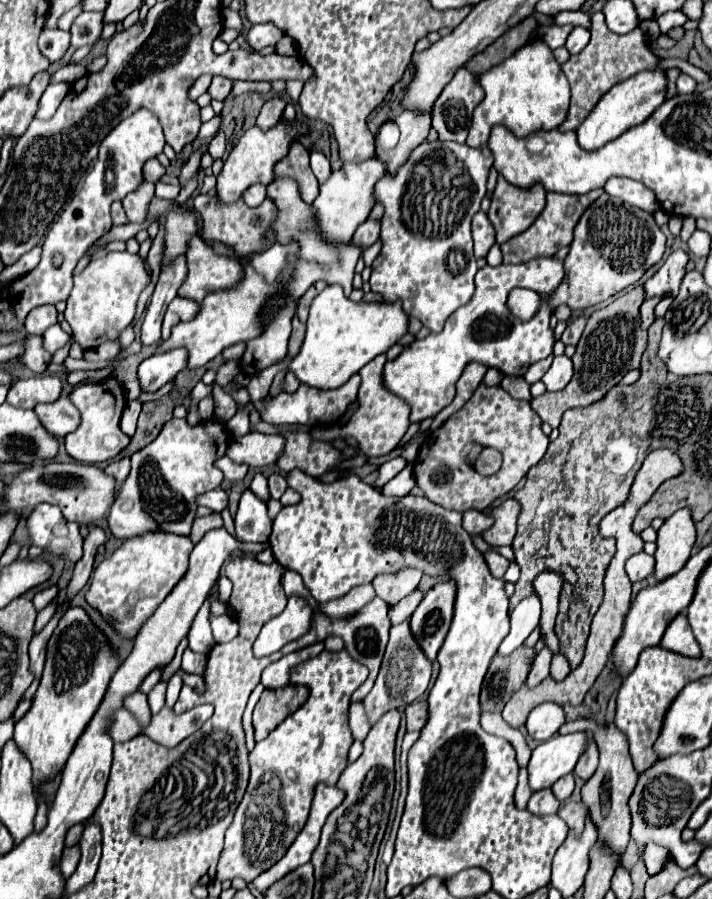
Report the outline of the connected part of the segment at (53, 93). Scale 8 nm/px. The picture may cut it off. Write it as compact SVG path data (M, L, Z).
M59 82L59 84L53 84L53 86L49 86L45 92L43 92L43 96L41 96L41 100L39 100L39 108L37 108L37 112L35 112L35 120L49 120L53 114L55 114L55 108L61 104L61 100L65 98L65 94L67 94L67 86L63 84L63 82Z

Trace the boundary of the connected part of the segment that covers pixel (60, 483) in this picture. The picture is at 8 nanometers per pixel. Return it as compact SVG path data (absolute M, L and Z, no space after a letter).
M47 462L35 464L15 478L7 480L5 488L5 508L7 510L29 510L39 502L57 504L65 516L65 520L75 520L79 526L93 526L109 512L113 500L117 496L117 482L113 476L105 474L101 468L83 462Z

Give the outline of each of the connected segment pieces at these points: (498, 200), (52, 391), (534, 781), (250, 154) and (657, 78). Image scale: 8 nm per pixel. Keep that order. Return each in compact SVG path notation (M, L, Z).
M503 176L491 196L489 220L497 232L497 240L509 240L527 230L545 208L545 188L513 188Z
M41 374L29 380L17 380L9 394L7 402L15 408L33 408L39 402L53 402L63 392L63 380L55 374Z
M585 732L553 736L547 742L539 744L527 764L531 792L549 788L561 776L569 774L575 768L579 756L585 752L585 744Z
M281 120L273 130L259 130L257 126L249 128L241 140L235 144L235 148L229 152L225 164L223 164L223 170L219 172L217 176L217 200L221 200L221 204L231 204L231 202L237 202L243 192L261 182L261 184L269 184L275 176L273 176L273 164L279 162L285 154L287 154L287 148L289 148L289 138L297 138L301 132L305 130L305 126L299 126L299 124L289 124L285 120Z
M657 68L657 70L643 70L637 72L637 76L631 76L629 80L613 86L591 110L591 114L585 118L585 122L577 128L577 138L581 148L585 150L597 150L609 140L617 138L625 130L641 124L643 120L653 114L657 106L661 106L667 100L667 72Z

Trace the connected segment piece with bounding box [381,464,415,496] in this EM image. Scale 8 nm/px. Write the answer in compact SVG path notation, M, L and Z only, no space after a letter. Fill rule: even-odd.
M407 464L405 470L401 470L401 474L397 474L393 480L389 480L381 492L387 494L387 496L405 496L411 492L411 488L415 486L415 480L413 480L413 466Z

